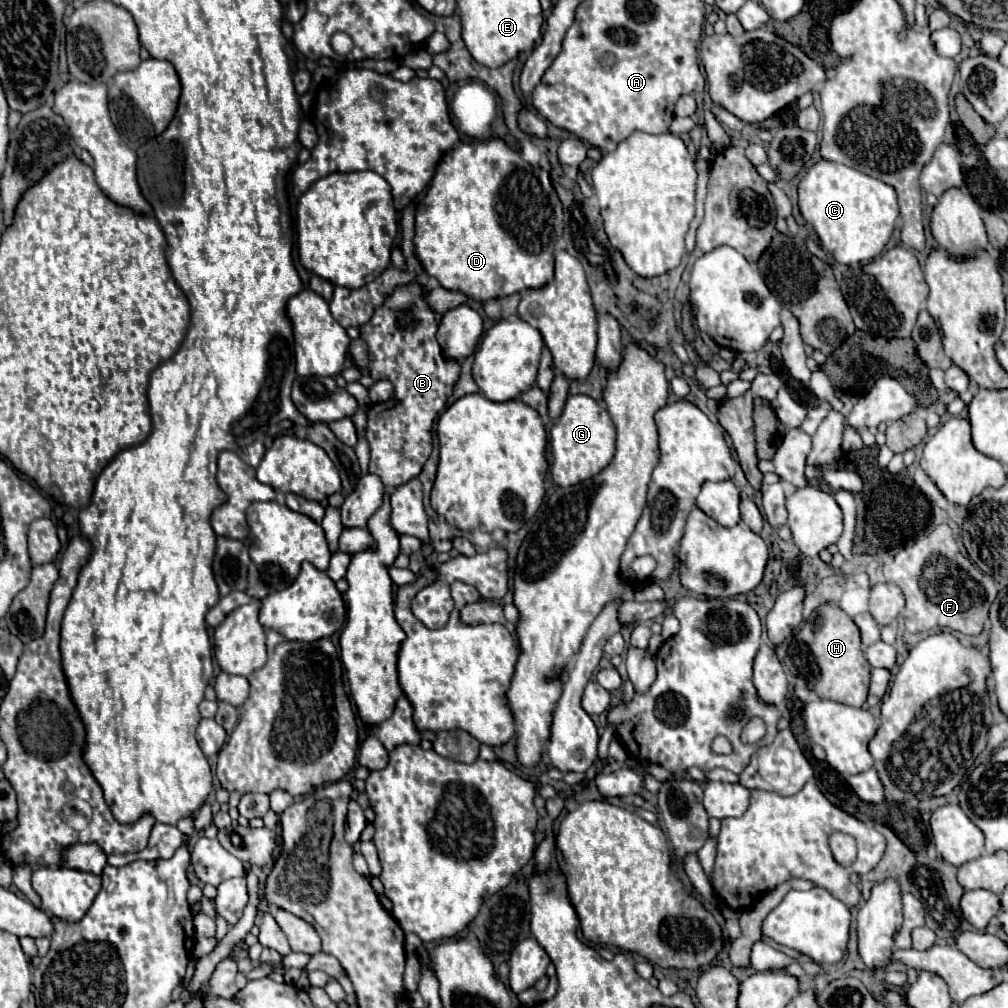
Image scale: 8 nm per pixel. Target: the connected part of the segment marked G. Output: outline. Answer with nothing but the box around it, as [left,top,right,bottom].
[551,394,615,486]

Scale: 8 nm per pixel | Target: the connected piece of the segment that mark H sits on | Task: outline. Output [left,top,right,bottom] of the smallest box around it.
[785,604,871,706]

